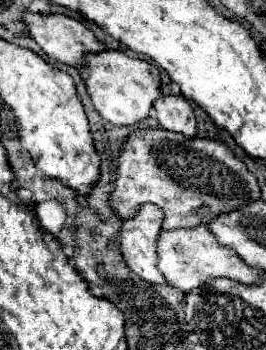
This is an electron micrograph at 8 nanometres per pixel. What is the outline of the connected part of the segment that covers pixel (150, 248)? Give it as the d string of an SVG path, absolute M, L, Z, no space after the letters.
M142 204L134 218L124 220L120 228L120 252L132 272L146 282L164 284L156 268L156 238L162 226L162 210L154 204Z

